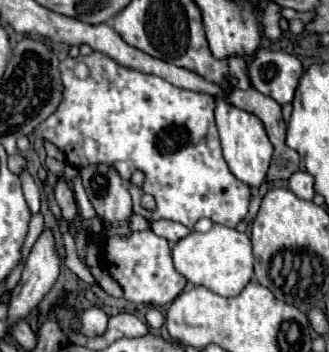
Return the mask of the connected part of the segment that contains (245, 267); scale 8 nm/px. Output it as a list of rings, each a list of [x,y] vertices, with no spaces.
[[[213,223],[213,227],[205,233],[191,231],[187,237],[183,237],[173,247],[173,263],[175,269],[193,285],[203,285],[223,297],[235,297],[253,277],[251,239],[247,237],[247,233],[235,231],[221,223]]]

